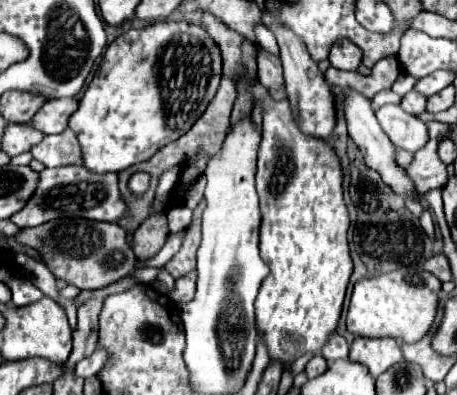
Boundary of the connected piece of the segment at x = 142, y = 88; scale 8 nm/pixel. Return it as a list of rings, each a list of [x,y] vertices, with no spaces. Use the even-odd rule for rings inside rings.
[[[161,20],[139,30],[121,34],[105,52],[91,84],[87,86],[79,108],[69,118],[69,128],[77,134],[81,146],[81,164],[93,174],[121,172],[135,162],[149,160],[169,142],[181,138],[213,100],[221,80],[221,56],[217,44],[207,36],[201,24],[187,20]]]

